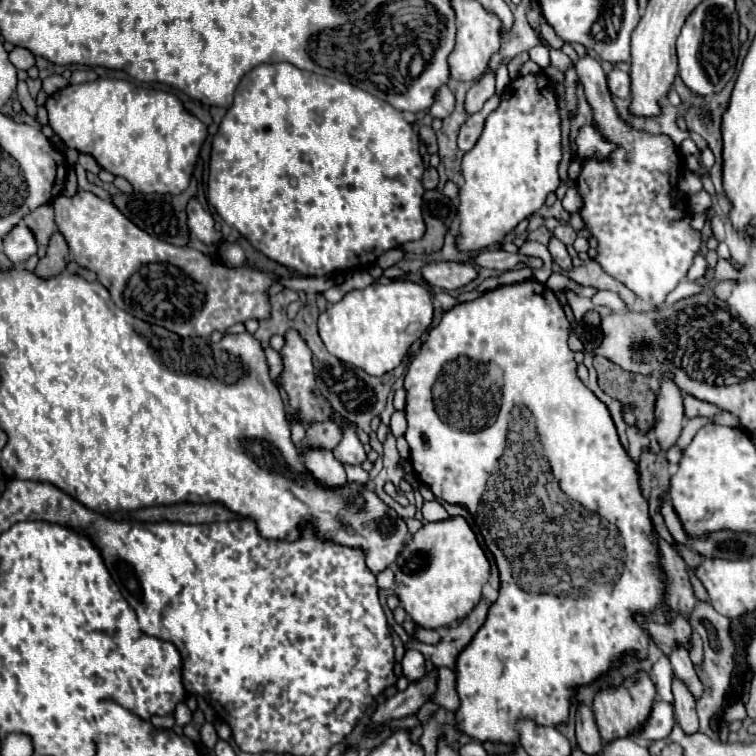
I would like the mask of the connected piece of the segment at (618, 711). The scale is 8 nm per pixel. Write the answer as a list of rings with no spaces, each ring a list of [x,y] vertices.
[[[641,674],[639,680],[629,680],[629,682],[621,684],[619,688],[599,692],[595,696],[593,708],[595,708],[595,720],[597,720],[597,728],[599,728],[603,742],[611,742],[617,738],[631,738],[635,734],[635,730],[647,722],[655,696],[657,696],[655,684],[651,682],[651,678],[647,674]]]

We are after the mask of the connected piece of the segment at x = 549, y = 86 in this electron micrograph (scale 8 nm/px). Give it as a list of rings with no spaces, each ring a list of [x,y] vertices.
[[[545,72],[527,74],[515,78],[503,92],[501,104],[487,116],[485,130],[473,150],[463,156],[463,178],[465,184],[459,188],[459,248],[465,252],[487,248],[495,242],[501,242],[507,232],[511,232],[521,220],[529,218],[537,212],[549,192],[559,188],[557,166],[563,156],[561,148],[561,116],[557,104],[557,92],[553,90],[553,82]]]

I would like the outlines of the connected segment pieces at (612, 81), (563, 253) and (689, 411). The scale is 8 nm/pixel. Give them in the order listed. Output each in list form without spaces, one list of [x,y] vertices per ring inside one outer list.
[[[613,68],[607,74],[607,86],[609,92],[617,98],[629,98],[629,74],[621,72],[619,68]]]
[[[551,238],[551,242],[549,242],[549,252],[551,252],[553,260],[559,264],[561,270],[571,270],[571,268],[573,268],[571,256],[569,256],[567,248],[565,248],[557,238]]]
[[[687,392],[683,394],[683,402],[685,402],[685,414],[687,416],[713,416],[713,414],[719,414],[721,412],[715,404],[697,400],[695,396],[691,396]]]

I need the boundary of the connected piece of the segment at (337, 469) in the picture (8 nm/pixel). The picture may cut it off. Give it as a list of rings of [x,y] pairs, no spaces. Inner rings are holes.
[[[307,448],[303,452],[305,466],[325,486],[341,486],[345,482],[343,464],[327,448]]]

